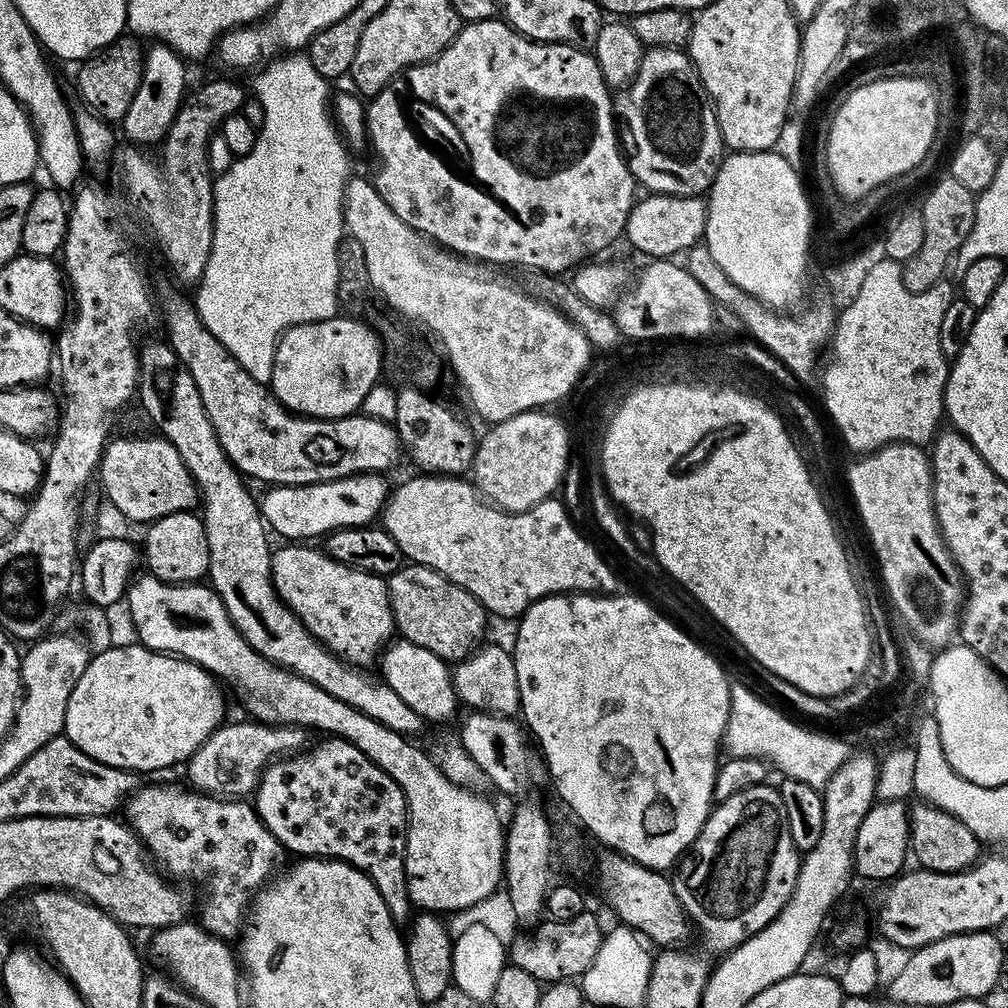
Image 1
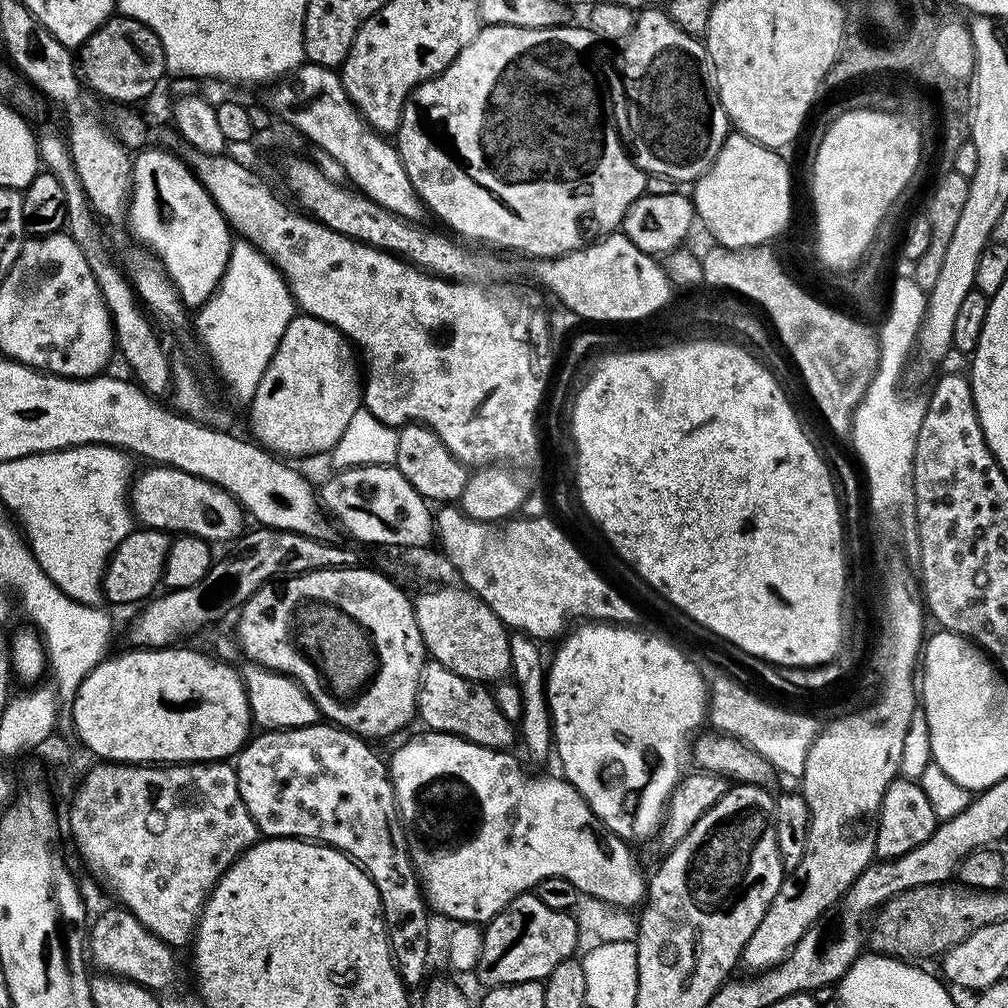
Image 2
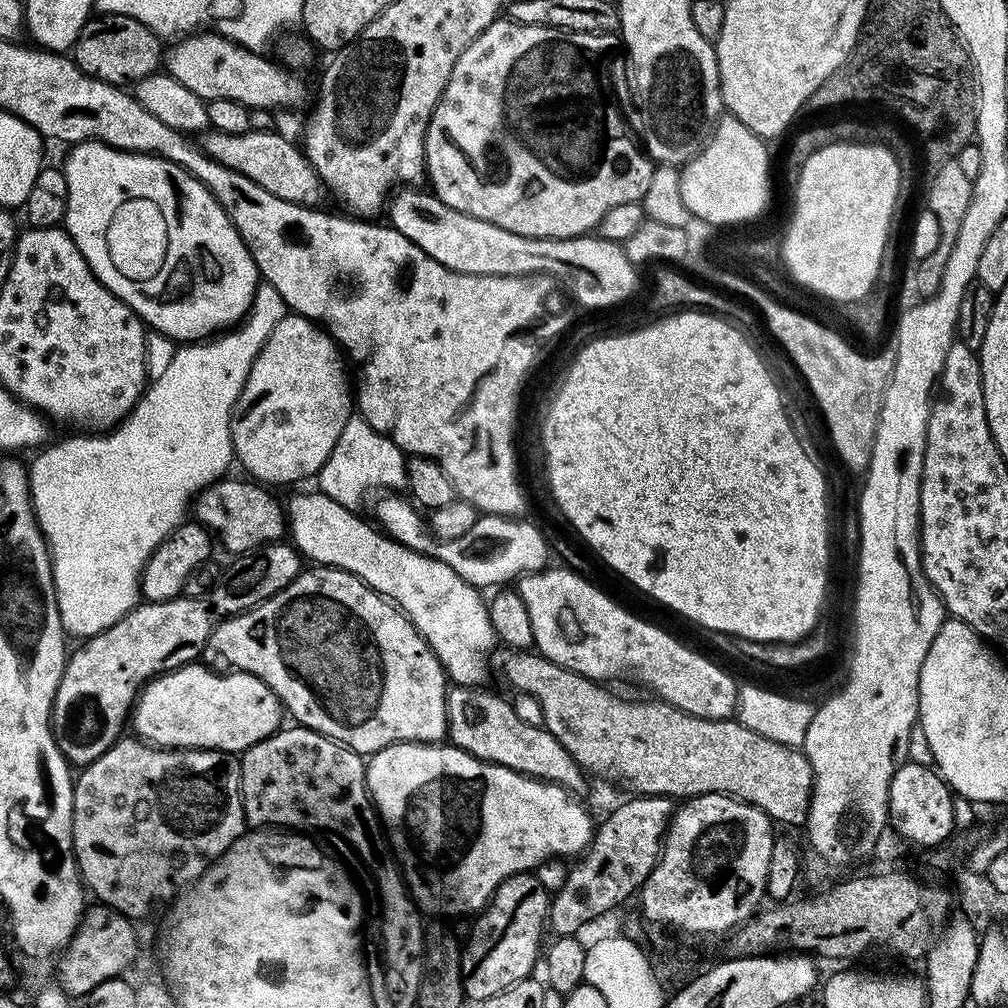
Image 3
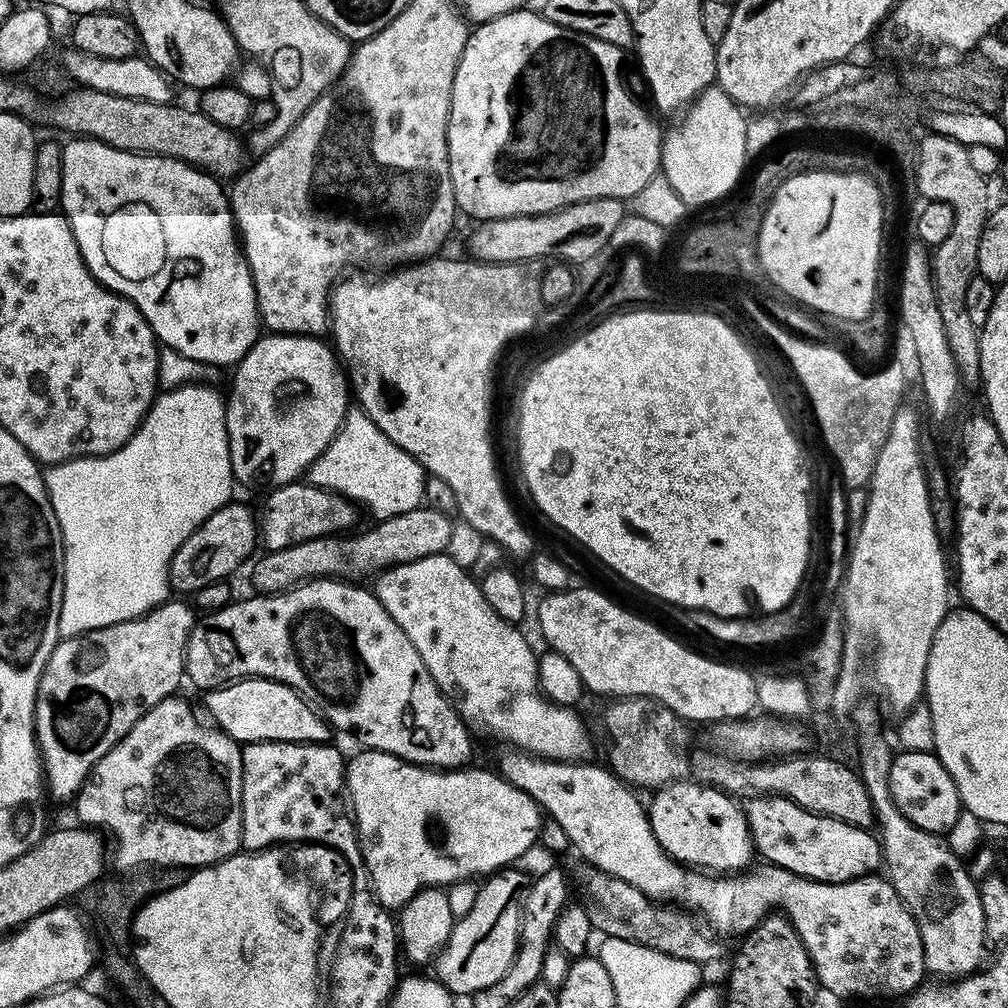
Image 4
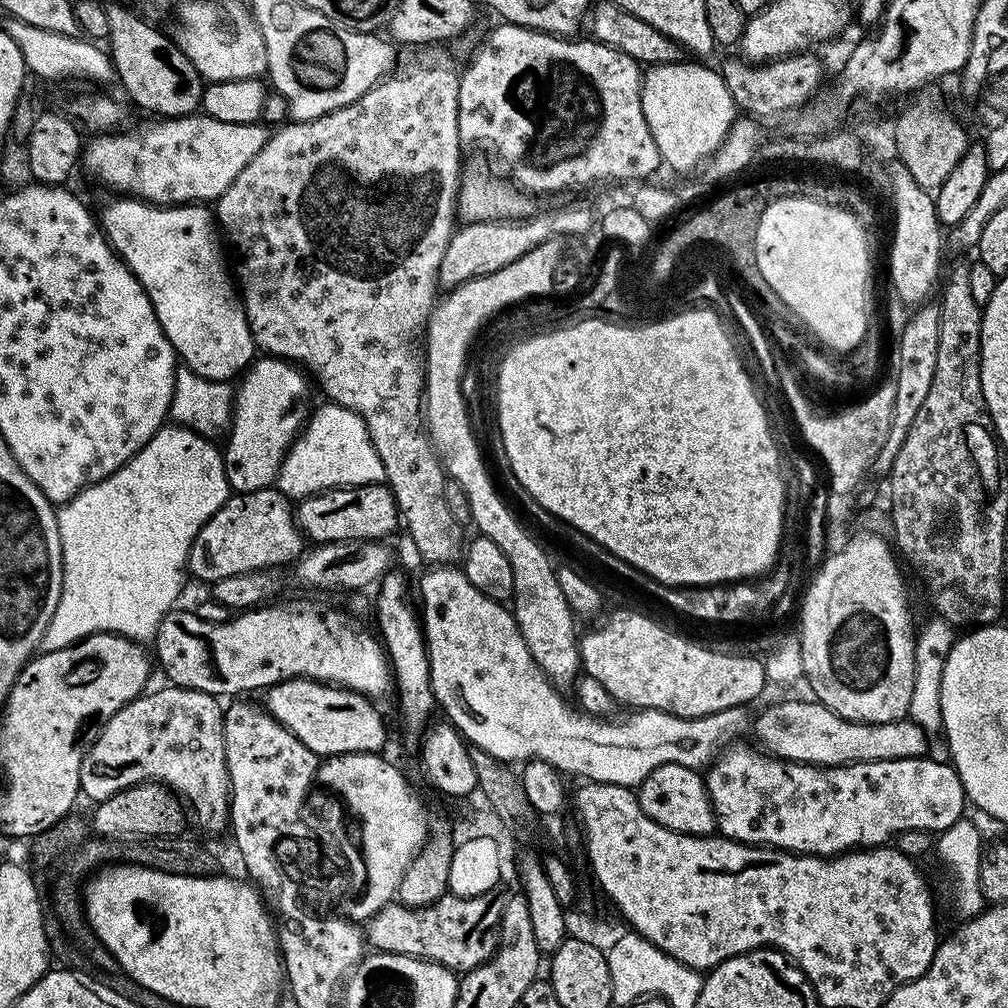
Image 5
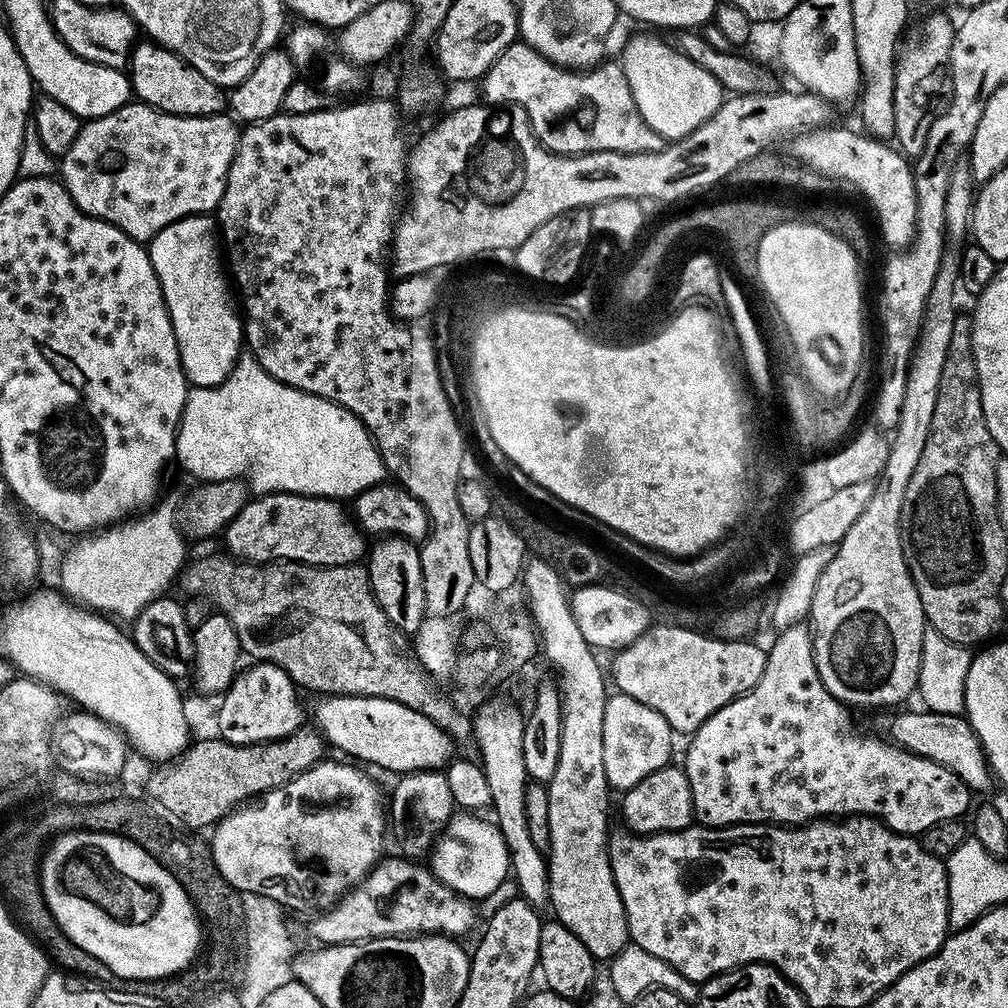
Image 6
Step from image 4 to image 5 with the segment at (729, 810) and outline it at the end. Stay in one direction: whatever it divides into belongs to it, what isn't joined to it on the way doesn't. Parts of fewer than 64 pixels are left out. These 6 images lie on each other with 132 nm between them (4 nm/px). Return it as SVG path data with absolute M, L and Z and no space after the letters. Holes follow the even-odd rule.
M677 764L658 766L639 784L638 799L646 815L666 830L681 832L683 836L711 836L717 831L708 785L697 769Z

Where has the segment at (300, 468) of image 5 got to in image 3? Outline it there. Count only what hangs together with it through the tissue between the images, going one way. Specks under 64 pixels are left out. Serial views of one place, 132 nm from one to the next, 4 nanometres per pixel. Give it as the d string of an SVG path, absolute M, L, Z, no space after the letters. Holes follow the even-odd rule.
M353 414L346 422L330 458L326 458L326 462L320 467L319 480L319 491L334 498L334 502L356 510L367 492L400 490L403 484L405 487L410 480L410 468L403 448L399 448L388 436L371 428L363 416Z

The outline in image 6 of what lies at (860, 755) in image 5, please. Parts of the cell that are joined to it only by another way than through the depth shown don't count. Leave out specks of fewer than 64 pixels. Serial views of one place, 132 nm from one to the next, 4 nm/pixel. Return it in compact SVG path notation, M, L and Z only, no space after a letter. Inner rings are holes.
M927 710L920 712L904 712L896 716L888 724L887 739L891 743L905 748L907 752L918 754L922 758L930 758L946 770L958 774L958 778L973 793L979 794L994 784L994 777L984 759L984 751L972 728L963 715L938 714Z

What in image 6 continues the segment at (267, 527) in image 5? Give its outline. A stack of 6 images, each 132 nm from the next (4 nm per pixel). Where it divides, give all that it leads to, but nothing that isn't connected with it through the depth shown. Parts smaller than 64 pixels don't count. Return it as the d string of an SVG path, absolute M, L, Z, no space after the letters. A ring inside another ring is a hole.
M270 492L267 494L257 495L255 498L249 499L244 508L234 519L228 524L222 533L222 541L229 553L238 560L251 560L253 564L271 564L277 560L293 560L299 564L317 564L320 568L333 568L334 566L342 566L343 564L355 564L365 555L366 544L364 548L365 533L359 524L350 515L349 509L345 507L339 500L328 500L325 496L303 496L302 494L294 494L293 492Z

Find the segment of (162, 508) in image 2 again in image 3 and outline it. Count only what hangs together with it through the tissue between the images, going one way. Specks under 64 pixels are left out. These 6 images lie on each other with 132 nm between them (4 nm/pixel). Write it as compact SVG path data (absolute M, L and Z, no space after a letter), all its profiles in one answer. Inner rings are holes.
M221 478L204 489L194 500L194 516L209 532L215 534L232 551L243 554L261 544L274 544L286 536L286 508L276 501L275 491L251 479L228 480Z

